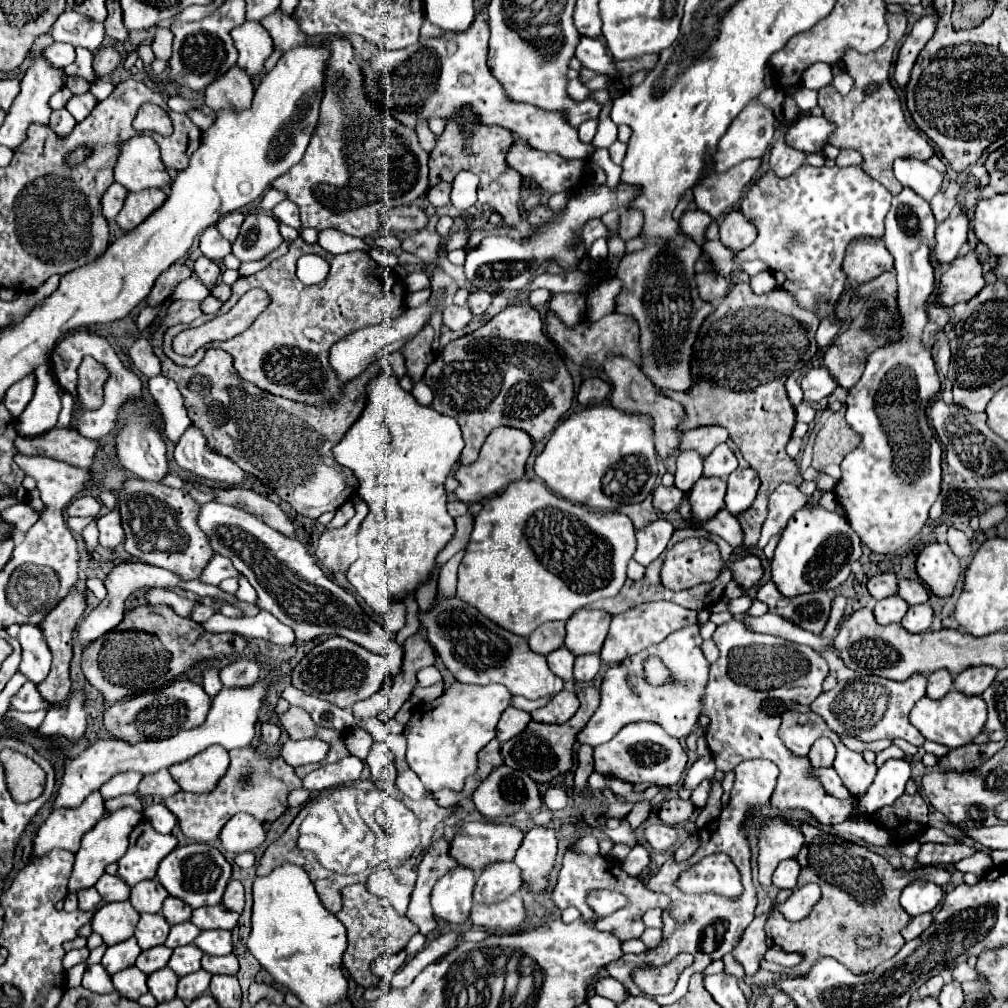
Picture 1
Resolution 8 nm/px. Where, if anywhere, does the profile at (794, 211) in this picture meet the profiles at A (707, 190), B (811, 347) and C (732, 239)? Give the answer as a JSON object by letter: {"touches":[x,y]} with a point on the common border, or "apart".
{"A":{"touches":[743,193]},"B":{"touches":[796,301]},"C":{"touches":[752,224]}}

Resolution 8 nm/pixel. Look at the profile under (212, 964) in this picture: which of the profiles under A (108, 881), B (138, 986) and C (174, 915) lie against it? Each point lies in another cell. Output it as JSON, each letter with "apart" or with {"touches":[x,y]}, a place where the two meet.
{"A":"apart","B":"apart","C":"apart"}

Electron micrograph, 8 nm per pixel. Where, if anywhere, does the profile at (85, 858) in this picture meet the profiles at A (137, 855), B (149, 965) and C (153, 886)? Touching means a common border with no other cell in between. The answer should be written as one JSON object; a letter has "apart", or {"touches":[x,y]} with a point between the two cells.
{"A":{"touches":[128,841]},"B":"apart","C":"apart"}

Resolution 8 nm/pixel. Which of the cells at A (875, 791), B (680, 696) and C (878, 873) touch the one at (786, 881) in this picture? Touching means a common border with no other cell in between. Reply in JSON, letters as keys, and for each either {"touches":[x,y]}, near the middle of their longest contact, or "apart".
{"A":"apart","B":"apart","C":{"touches":[799,871]}}

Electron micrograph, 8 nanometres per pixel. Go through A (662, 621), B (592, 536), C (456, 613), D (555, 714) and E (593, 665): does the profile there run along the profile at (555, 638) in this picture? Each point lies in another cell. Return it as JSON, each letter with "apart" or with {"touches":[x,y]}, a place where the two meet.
{"A":"apart","B":{"touches":[544,623]},"C":{"touches":[533,650]},"D":"apart","E":"apart"}

